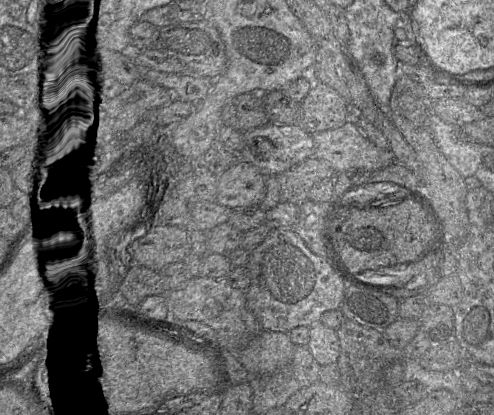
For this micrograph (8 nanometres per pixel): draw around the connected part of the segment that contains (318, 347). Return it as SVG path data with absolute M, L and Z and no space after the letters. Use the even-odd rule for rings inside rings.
M320 321L315 322L309 327L307 347L320 366L336 363L340 352L336 329L329 328Z

